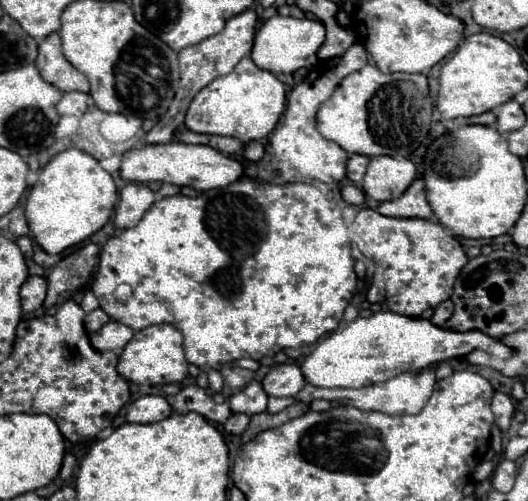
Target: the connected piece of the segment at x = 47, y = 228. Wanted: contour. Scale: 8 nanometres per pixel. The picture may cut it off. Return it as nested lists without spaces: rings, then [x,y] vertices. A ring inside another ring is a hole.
[[[67,149],[55,155],[45,167],[41,167],[36,153],[23,157],[27,163],[27,187],[25,221],[33,241],[51,255],[77,245],[97,233],[111,217],[117,201],[117,189],[107,171],[103,171],[93,157],[77,149]],[[29,157],[33,163],[29,163]]]

